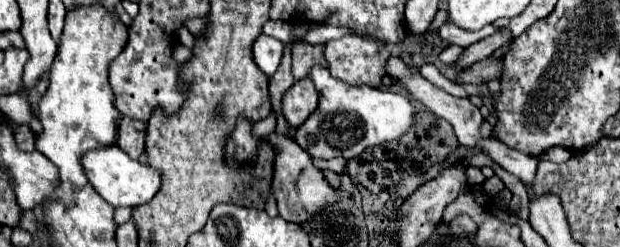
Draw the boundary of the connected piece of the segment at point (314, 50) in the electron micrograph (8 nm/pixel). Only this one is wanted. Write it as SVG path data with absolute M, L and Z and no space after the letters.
M294 43L292 45L292 75L294 79L304 79L314 65L326 67L324 61L324 45L310 45L310 43Z

